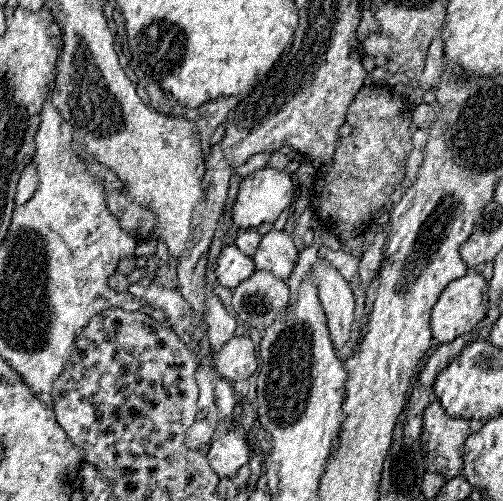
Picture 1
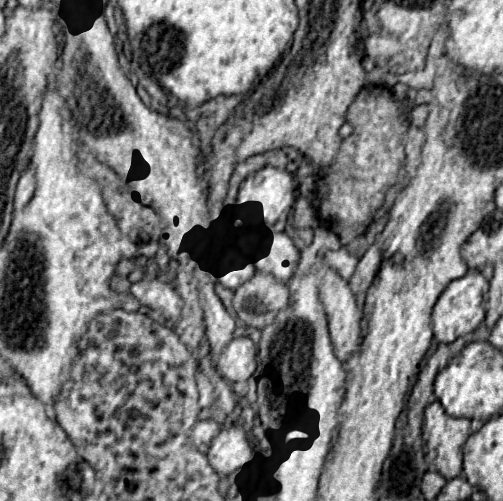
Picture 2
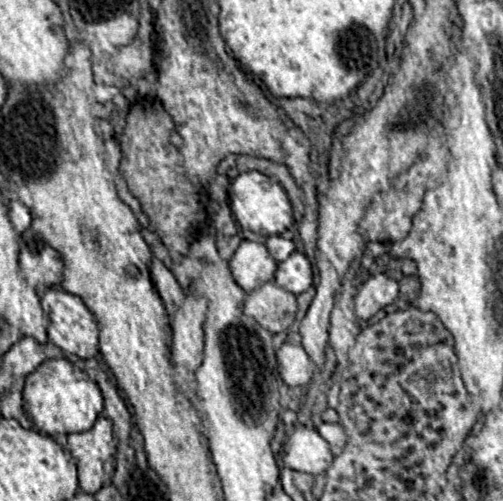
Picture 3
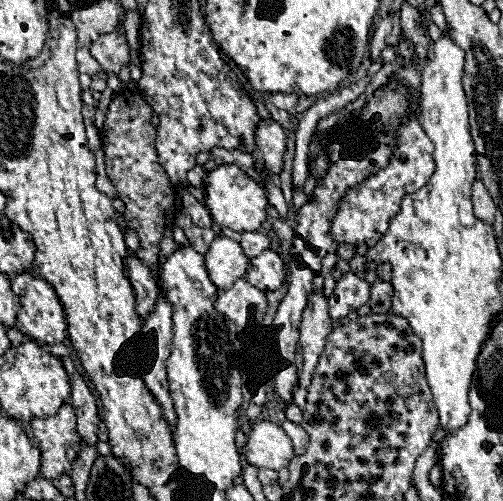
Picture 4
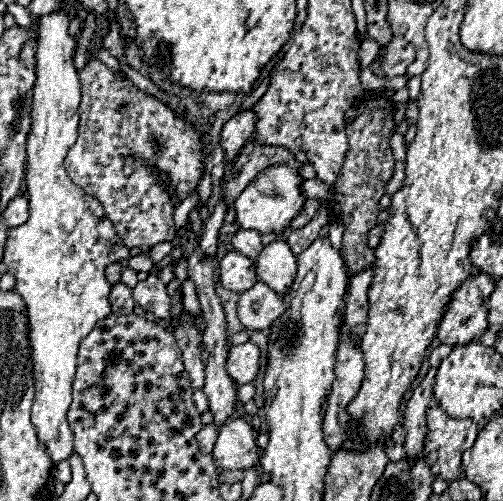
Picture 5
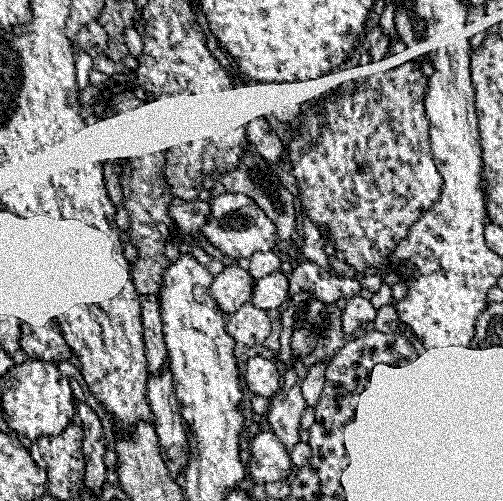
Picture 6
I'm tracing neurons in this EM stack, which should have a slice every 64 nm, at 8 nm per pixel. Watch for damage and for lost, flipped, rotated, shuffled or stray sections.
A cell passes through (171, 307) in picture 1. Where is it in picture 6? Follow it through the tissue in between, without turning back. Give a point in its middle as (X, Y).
(360, 312)

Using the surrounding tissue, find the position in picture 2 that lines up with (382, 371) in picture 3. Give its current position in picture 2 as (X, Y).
(153, 372)

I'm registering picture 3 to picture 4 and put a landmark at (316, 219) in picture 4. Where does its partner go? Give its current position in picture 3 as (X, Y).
(340, 220)

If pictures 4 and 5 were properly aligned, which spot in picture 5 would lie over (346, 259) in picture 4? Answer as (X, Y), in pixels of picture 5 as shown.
(156, 259)

